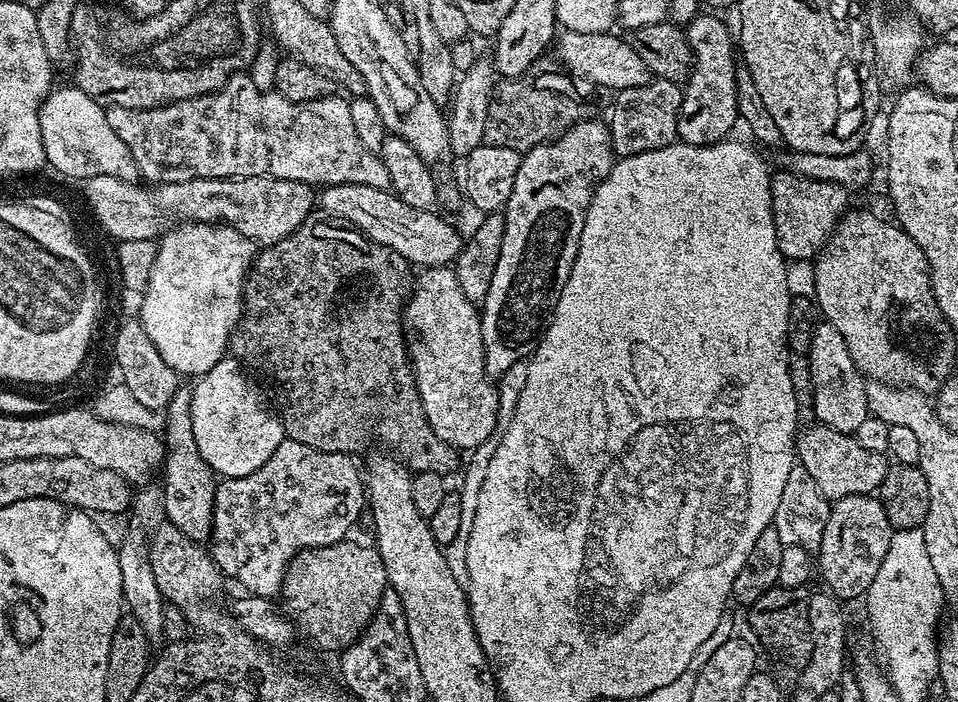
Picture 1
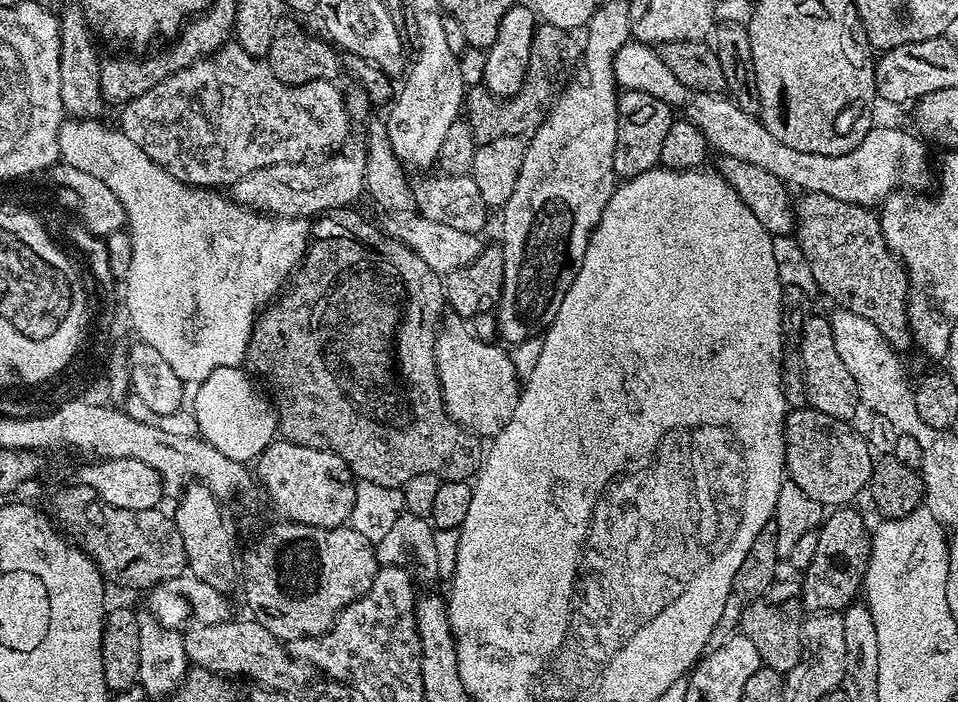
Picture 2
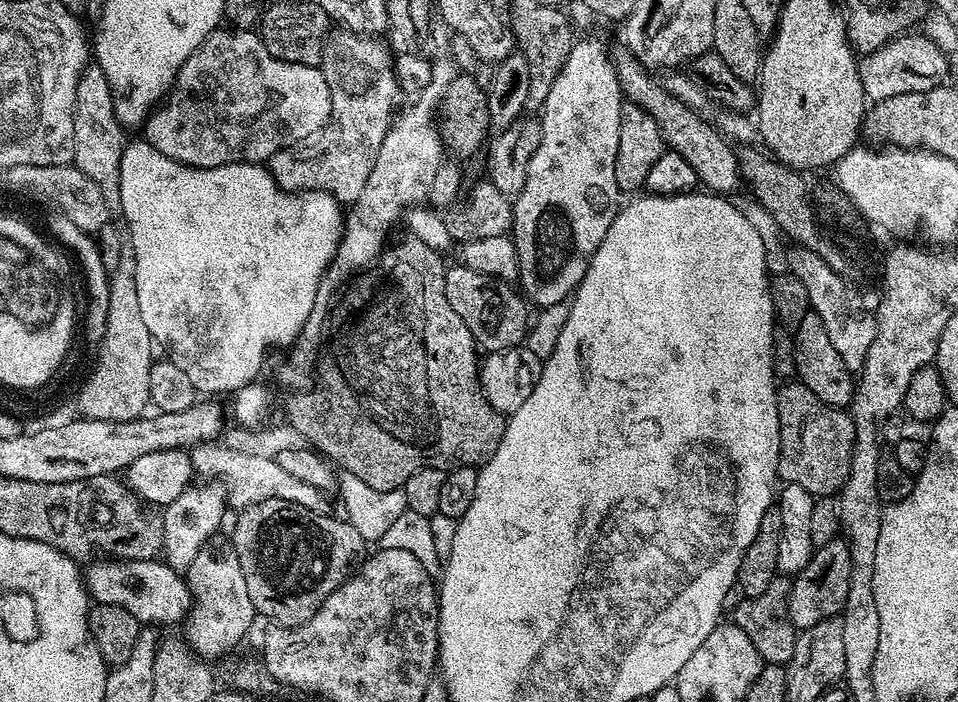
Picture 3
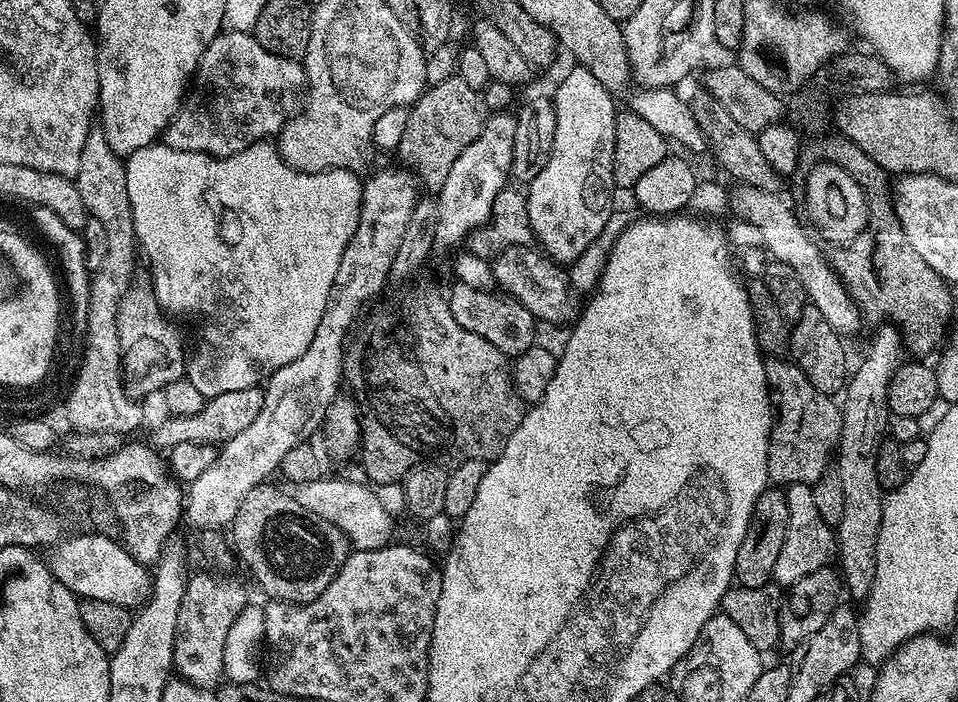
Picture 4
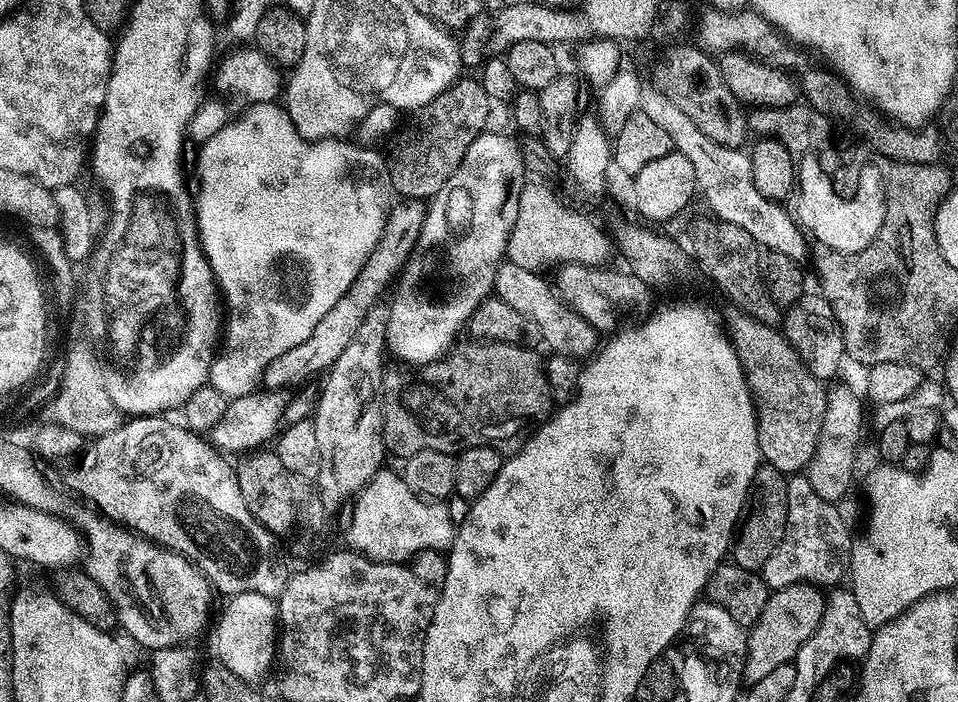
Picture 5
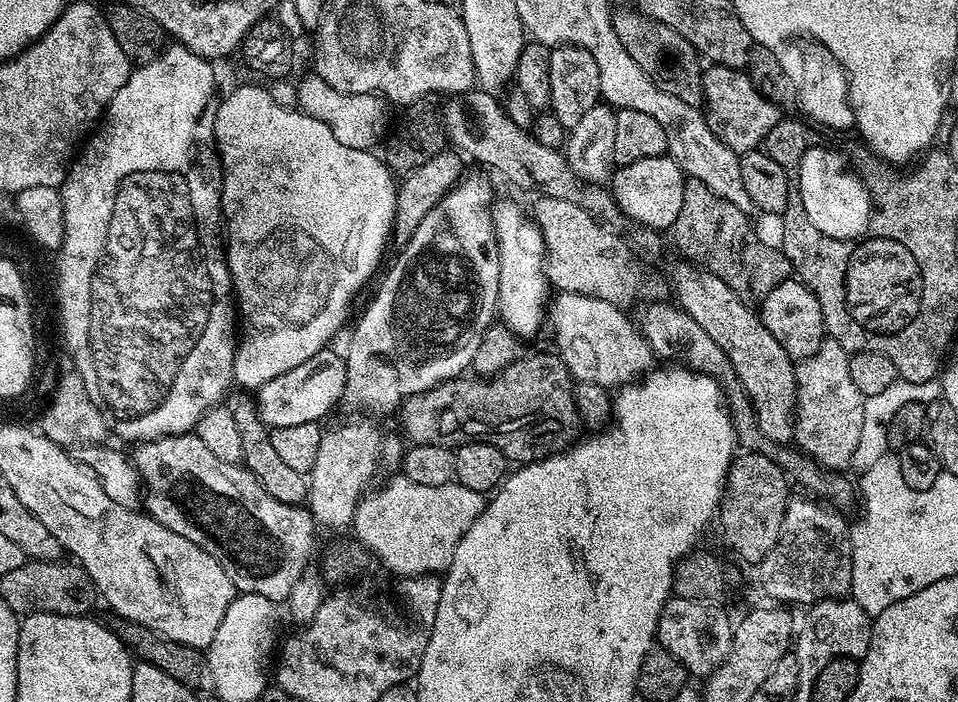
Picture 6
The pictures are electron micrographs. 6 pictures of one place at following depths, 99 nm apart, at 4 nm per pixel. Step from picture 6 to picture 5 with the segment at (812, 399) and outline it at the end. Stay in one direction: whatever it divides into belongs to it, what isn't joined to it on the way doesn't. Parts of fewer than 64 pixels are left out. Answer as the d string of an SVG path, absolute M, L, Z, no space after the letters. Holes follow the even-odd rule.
M836 388L827 393L826 418L822 422L822 434L818 434L818 446L814 458L808 463L806 475L814 486L818 498L836 504L852 488L852 471L856 468L856 450L860 446L860 430L864 424L864 408L860 400L848 388Z

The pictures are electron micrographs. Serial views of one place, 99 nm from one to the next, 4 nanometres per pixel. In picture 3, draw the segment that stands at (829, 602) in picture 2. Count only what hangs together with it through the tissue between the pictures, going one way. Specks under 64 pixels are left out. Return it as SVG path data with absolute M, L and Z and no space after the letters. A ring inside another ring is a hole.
M837 538L815 549L806 567L791 577L790 622L803 630L818 626L818 622L837 619L846 606L846 594L850 594L851 569L847 539Z

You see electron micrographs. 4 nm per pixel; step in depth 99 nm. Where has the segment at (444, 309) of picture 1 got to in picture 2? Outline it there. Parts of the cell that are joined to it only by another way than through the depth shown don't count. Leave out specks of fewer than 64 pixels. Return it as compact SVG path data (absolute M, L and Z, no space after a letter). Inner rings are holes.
M455 314L445 315L439 325L436 369L440 389L446 410L459 424L481 438L494 438L514 415L514 406L520 401L522 379L516 373L511 355L499 343L487 344L468 328L471 327Z

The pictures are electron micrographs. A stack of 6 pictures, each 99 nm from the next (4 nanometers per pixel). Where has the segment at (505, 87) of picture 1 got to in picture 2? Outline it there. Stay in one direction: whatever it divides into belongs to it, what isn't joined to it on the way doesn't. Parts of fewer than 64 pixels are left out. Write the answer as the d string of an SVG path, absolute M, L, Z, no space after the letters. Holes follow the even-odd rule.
M541 23L537 27L536 33L534 34L534 39L536 39L536 52L530 52L532 72L526 70L526 78L522 82L522 90L518 90L518 94L501 98L499 96L491 96L483 86L472 86L467 89L464 97L463 111L466 113L466 119L472 128L477 145L494 142L494 138L506 138L507 136L528 138L531 137L538 126L542 126L542 122L548 116L548 111L555 104L556 97L563 92L565 84L570 79L570 73L577 67L582 55L581 41L579 39L575 40L572 36L575 35L569 29L559 28L553 24Z

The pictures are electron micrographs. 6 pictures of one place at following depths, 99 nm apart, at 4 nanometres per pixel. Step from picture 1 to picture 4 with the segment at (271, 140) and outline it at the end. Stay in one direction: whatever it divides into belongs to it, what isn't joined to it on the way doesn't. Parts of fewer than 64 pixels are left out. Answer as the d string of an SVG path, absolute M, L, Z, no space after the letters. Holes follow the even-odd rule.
M221 31L206 46L190 91L162 133L162 143L174 150L221 157L279 137L289 120L301 111L307 82L299 59L272 54L251 32Z

